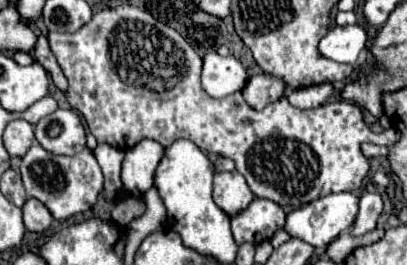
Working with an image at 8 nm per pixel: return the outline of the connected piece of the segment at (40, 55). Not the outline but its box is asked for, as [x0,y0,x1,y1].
[33,34,67,94]

